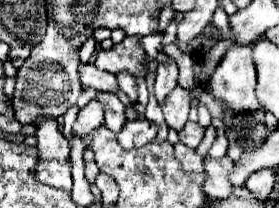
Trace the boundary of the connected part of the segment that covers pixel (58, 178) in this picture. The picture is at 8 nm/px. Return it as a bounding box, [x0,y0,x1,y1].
[37,160,73,190]

